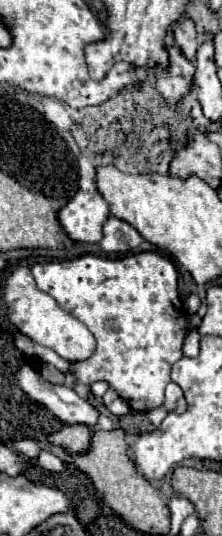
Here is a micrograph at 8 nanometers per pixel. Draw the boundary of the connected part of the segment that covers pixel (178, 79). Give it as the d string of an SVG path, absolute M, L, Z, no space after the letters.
M177 46L169 48L171 66L169 68L153 68L153 74L157 78L157 90L165 98L171 108L177 106L177 102L187 96L193 88L193 76L195 76L195 64L189 62Z

